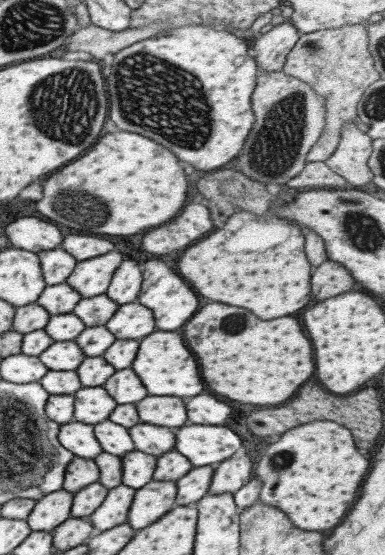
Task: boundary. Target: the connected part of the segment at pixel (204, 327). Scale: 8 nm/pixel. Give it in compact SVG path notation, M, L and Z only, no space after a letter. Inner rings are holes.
M210 303L184 325L184 337L198 357L208 387L238 403L278 405L314 373L312 345L292 317L262 321L246 309Z

